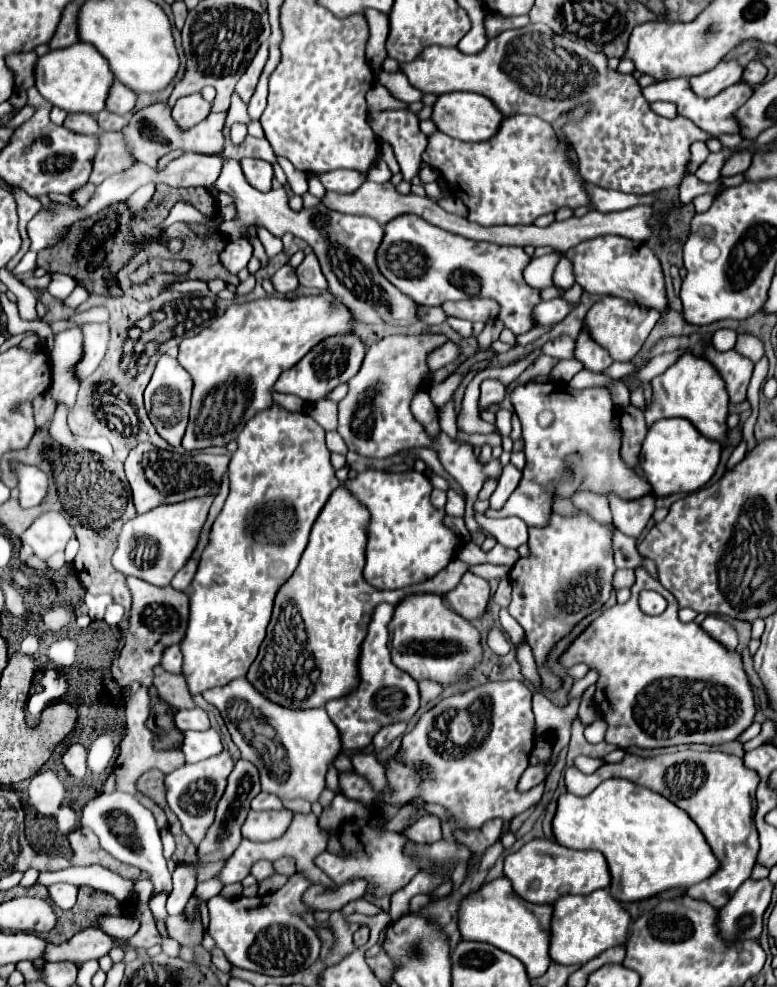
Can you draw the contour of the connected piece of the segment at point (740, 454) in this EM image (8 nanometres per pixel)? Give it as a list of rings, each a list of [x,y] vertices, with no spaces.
[[[744,440],[734,449],[728,463],[727,470],[731,470],[737,463],[739,463],[745,456],[747,450],[747,444]]]

